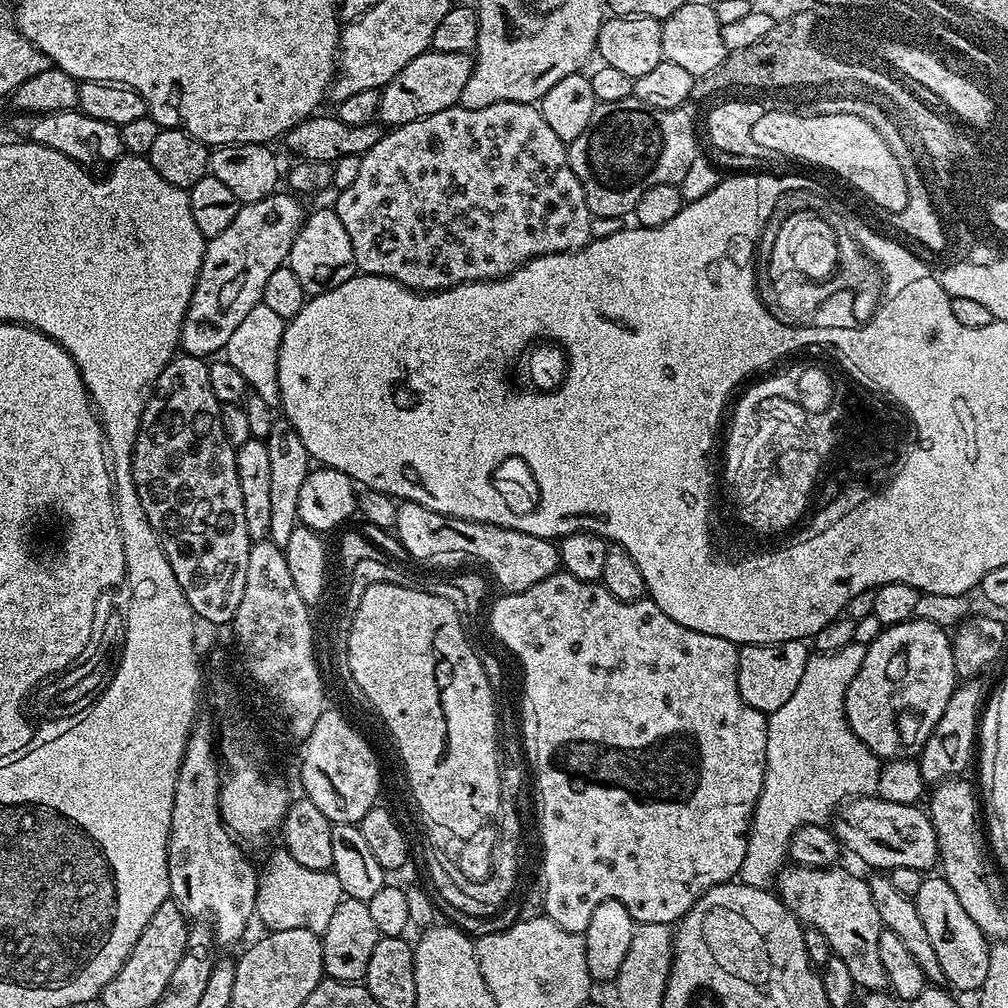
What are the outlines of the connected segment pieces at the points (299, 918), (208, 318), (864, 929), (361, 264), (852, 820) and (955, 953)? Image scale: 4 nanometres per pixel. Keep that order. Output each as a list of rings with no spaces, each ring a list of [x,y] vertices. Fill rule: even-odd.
[[[277,848],[266,862],[266,866],[261,867],[257,877],[255,910],[257,921],[261,921],[269,931],[277,932],[278,930],[290,929],[308,929],[317,934],[323,934],[326,930],[327,923],[330,922],[331,915],[334,914],[338,902],[343,900],[344,895],[341,890],[341,882],[338,876],[331,872],[309,870],[306,866],[301,866],[292,855],[283,848]]]
[[[277,190],[258,202],[241,204],[238,214],[234,214],[234,222],[230,222],[230,226],[226,226],[222,234],[211,237],[205,243],[202,266],[180,331],[180,348],[187,355],[212,358],[223,353],[230,341],[230,334],[241,325],[246,314],[263,301],[264,287],[270,279],[270,274],[274,274],[274,270],[285,267],[290,246],[304,224],[306,208],[296,201],[299,199],[295,195],[283,191]]]
[[[785,866],[776,876],[774,891],[801,925],[817,928],[826,934],[832,955],[846,962],[857,989],[883,992],[888,988],[888,979],[882,958],[878,955],[878,938],[882,931],[880,915],[878,910],[874,910],[874,898],[867,879],[840,867]]]
[[[495,100],[490,106],[482,106],[482,110],[466,110],[457,106],[438,110],[438,114],[430,114],[414,122],[397,124],[391,130],[385,131],[384,137],[360,157],[358,175],[355,176],[354,182],[339,189],[335,195],[334,207],[342,227],[350,237],[350,246],[354,246],[357,269],[370,276],[385,276],[397,280],[414,292],[440,292],[443,288],[467,284],[470,280],[494,280],[509,276],[514,269],[527,264],[535,256],[574,252],[577,248],[583,248],[592,239],[590,224],[593,214],[586,206],[582,182],[578,182],[574,170],[570,170],[568,165],[568,144],[562,138],[558,138],[554,130],[550,130],[546,118],[542,118],[536,104]]]
[[[861,796],[858,800],[849,800],[833,815],[830,827],[836,833],[837,840],[845,849],[848,848],[864,864],[869,864],[872,870],[891,870],[898,866],[910,866],[910,870],[932,870],[937,867],[940,859],[940,847],[932,819],[927,811],[916,804],[890,802],[875,796]]]
[[[932,875],[924,879],[922,886],[918,886],[918,894],[914,898],[918,915],[922,917],[922,926],[926,926],[926,935],[934,946],[934,954],[938,954],[938,963],[942,965],[945,981],[957,993],[979,993],[986,982],[986,970],[990,970],[989,941],[982,934],[982,930],[974,926],[974,921],[970,914],[966,914],[962,902],[958,902],[958,894],[950,890],[943,875]]]

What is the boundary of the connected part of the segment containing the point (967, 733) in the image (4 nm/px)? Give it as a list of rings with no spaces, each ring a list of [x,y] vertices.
[[[970,678],[963,681],[950,696],[945,713],[938,720],[938,725],[932,731],[918,756],[921,776],[925,783],[937,784],[943,780],[961,775],[968,764],[973,763],[978,744],[979,721],[984,709],[986,692],[982,680]]]

